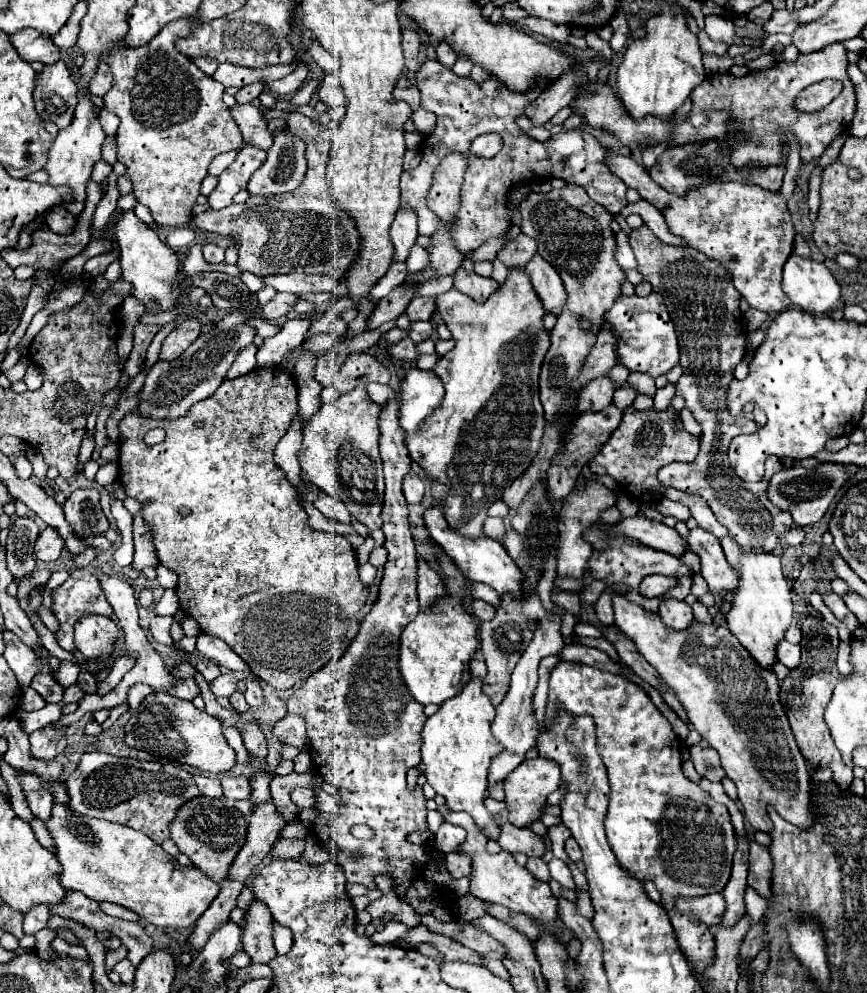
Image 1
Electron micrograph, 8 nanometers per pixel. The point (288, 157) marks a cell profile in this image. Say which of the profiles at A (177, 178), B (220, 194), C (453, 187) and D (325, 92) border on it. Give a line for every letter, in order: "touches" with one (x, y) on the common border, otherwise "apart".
A: apart
B: touches (257, 169)
C: apart
D: apart

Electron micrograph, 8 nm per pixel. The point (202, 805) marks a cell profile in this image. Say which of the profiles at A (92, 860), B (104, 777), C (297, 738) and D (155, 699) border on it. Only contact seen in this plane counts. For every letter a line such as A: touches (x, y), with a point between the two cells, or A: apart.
A: touches (204, 872)
B: touches (175, 813)
C: apart
D: apart

